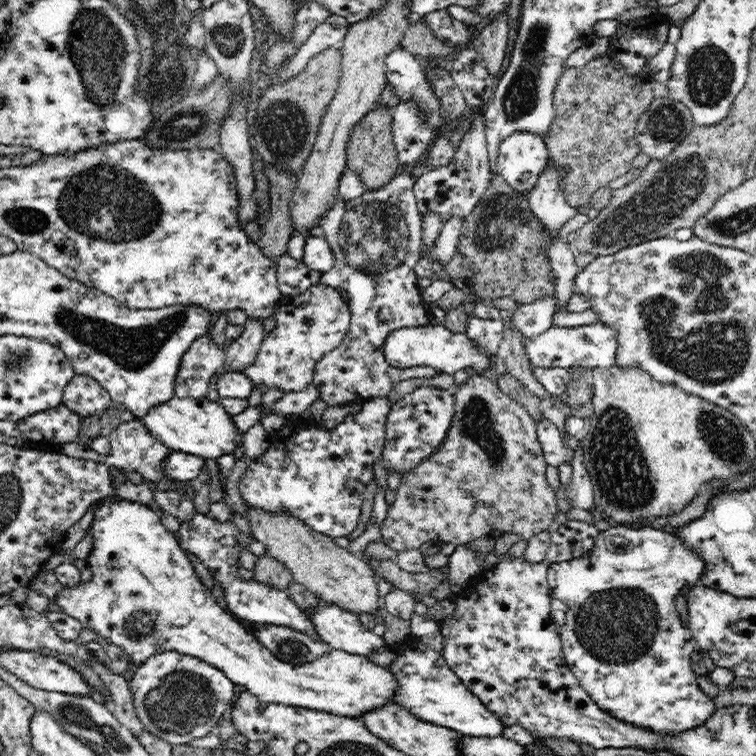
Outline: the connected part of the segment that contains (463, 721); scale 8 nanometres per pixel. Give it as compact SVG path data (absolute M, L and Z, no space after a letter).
M410 638L403 643L388 646L396 652L396 658L388 669L397 677L400 693L397 705L409 710L416 718L445 726L468 737L500 737L506 726L496 714L490 712L482 701L468 690L468 687L446 664L442 653L428 646L418 638Z

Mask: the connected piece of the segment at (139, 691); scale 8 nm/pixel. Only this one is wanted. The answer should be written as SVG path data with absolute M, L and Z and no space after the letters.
M174 650L147 658L129 681L140 722L154 736L172 745L186 744L213 732L234 700L234 685L217 667Z

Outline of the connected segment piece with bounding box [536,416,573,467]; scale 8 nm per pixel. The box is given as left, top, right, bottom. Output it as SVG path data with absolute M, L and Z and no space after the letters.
M545 417L537 422L537 439L542 445L547 464L559 467L562 463L571 464L573 451L568 448L560 434L560 430Z

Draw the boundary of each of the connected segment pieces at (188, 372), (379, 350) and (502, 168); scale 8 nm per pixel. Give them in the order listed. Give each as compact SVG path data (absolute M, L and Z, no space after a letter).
M210 334L199 336L183 354L174 385L175 397L206 398L208 388L210 388L210 378L224 366L224 358L226 358L226 353L224 353L222 346L217 346L212 342Z
M400 171L400 176L392 178L380 190L365 191L358 198L342 201L338 200L333 207L325 212L321 218L320 228L324 230L325 240L334 254L335 265L325 273L318 285L326 285L340 290L346 290L349 296L349 311L351 321L344 340L336 347L322 356L316 362L314 378L311 383L316 386L319 397L326 401L328 406L337 404L346 405L363 403L373 398L387 396L394 385L400 380L409 378L434 378L440 374L432 366L394 367L385 359L385 338L393 330L404 327L421 327L430 325L428 318L428 304L421 297L421 289L417 285L415 266L421 259L423 250L421 242L421 220L417 200L414 194L415 178L408 172Z
M516 131L499 145L496 172L510 188L528 194L549 162L544 138L528 131Z

